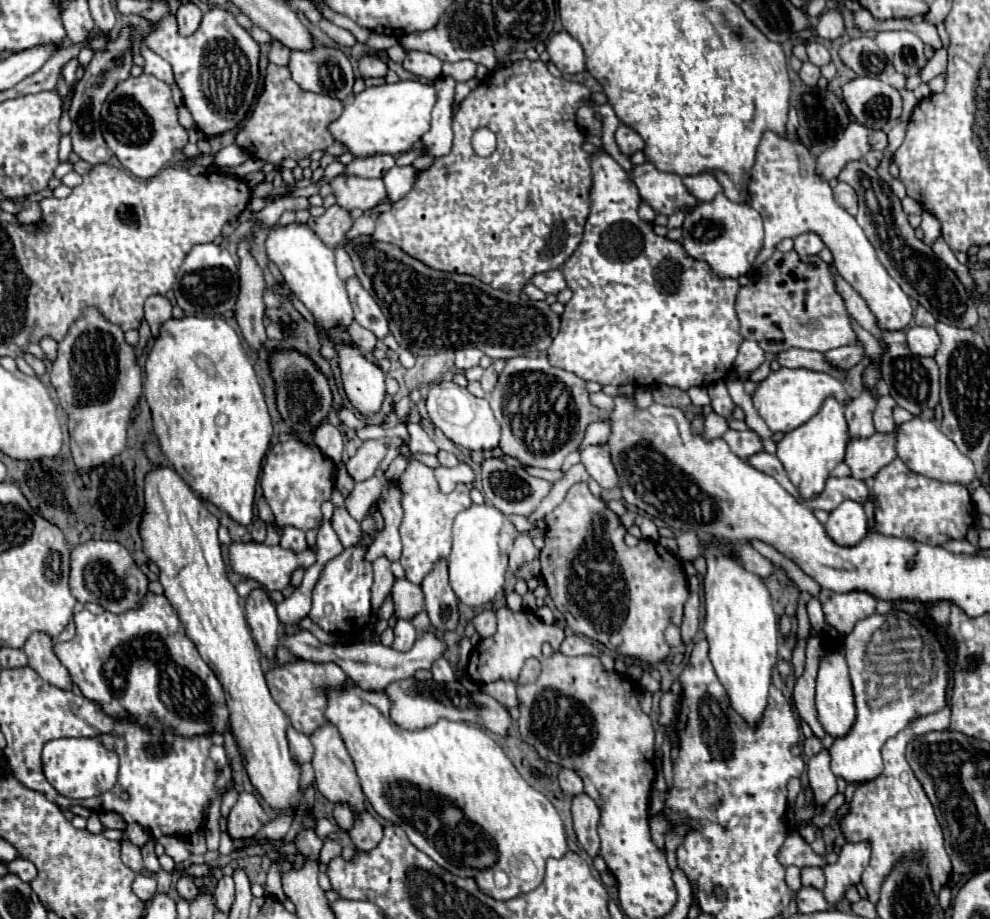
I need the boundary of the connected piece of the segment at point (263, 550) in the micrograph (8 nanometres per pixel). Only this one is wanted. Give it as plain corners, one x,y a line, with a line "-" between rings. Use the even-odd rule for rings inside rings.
231,543
229,547
229,557
231,557
231,567
233,571
259,581
269,593
271,591
283,591
291,583
291,575
297,569
309,569
315,563
315,551
305,549
305,551
291,551
283,549
281,545
267,547
263,543

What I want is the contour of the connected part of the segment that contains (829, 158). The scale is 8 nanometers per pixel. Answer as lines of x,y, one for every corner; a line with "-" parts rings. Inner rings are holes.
851,121
847,125
847,129
843,131
843,135
819,155
817,171
825,179
835,179
849,161
865,159
867,153
873,151
871,149
871,135
875,131
877,129
873,129
873,127
863,127
861,123

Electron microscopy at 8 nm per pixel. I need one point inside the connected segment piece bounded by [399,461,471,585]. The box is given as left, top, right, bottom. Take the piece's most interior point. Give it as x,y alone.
428,515

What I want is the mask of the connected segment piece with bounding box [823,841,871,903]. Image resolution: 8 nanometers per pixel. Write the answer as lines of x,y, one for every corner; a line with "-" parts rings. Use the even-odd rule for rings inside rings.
867,841
845,843
841,847
837,863
827,865
823,869
825,877
827,877
823,895
829,903
841,901
845,889
849,885
857,885
861,881
861,873
869,865
869,857
871,857
871,845

